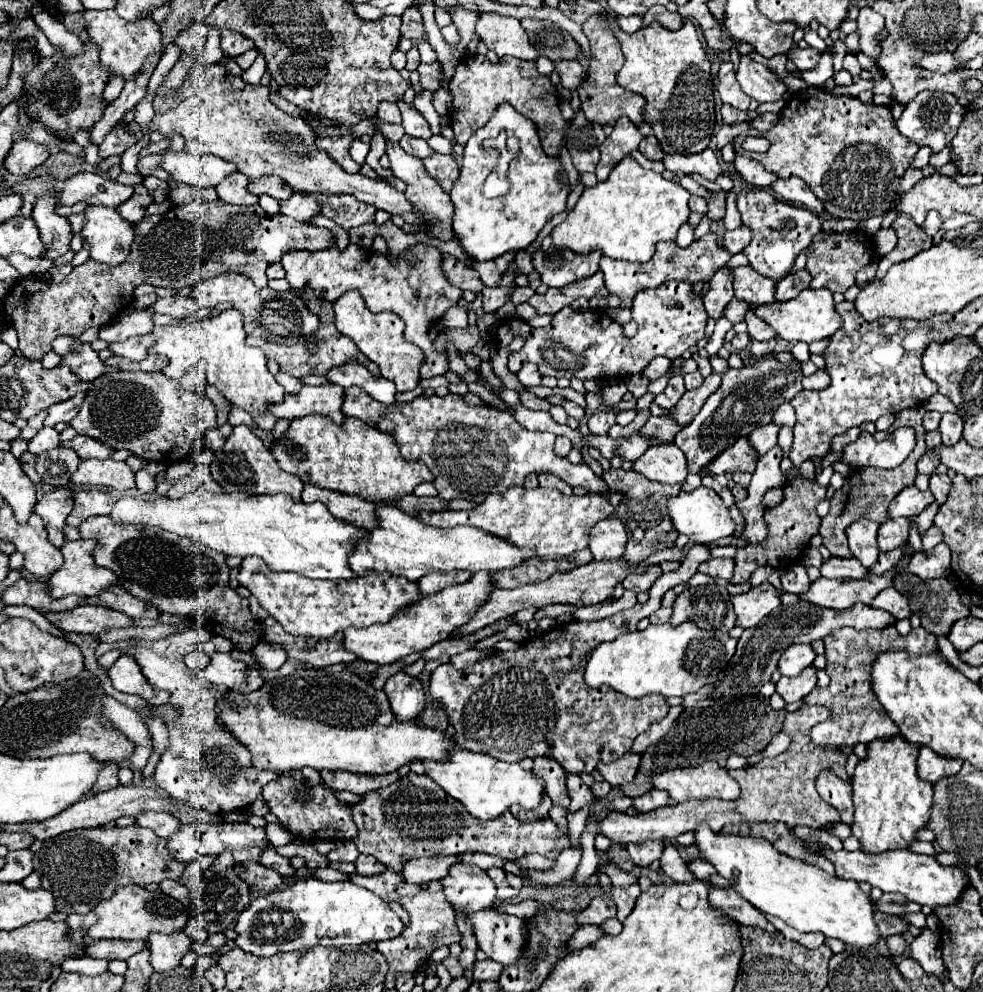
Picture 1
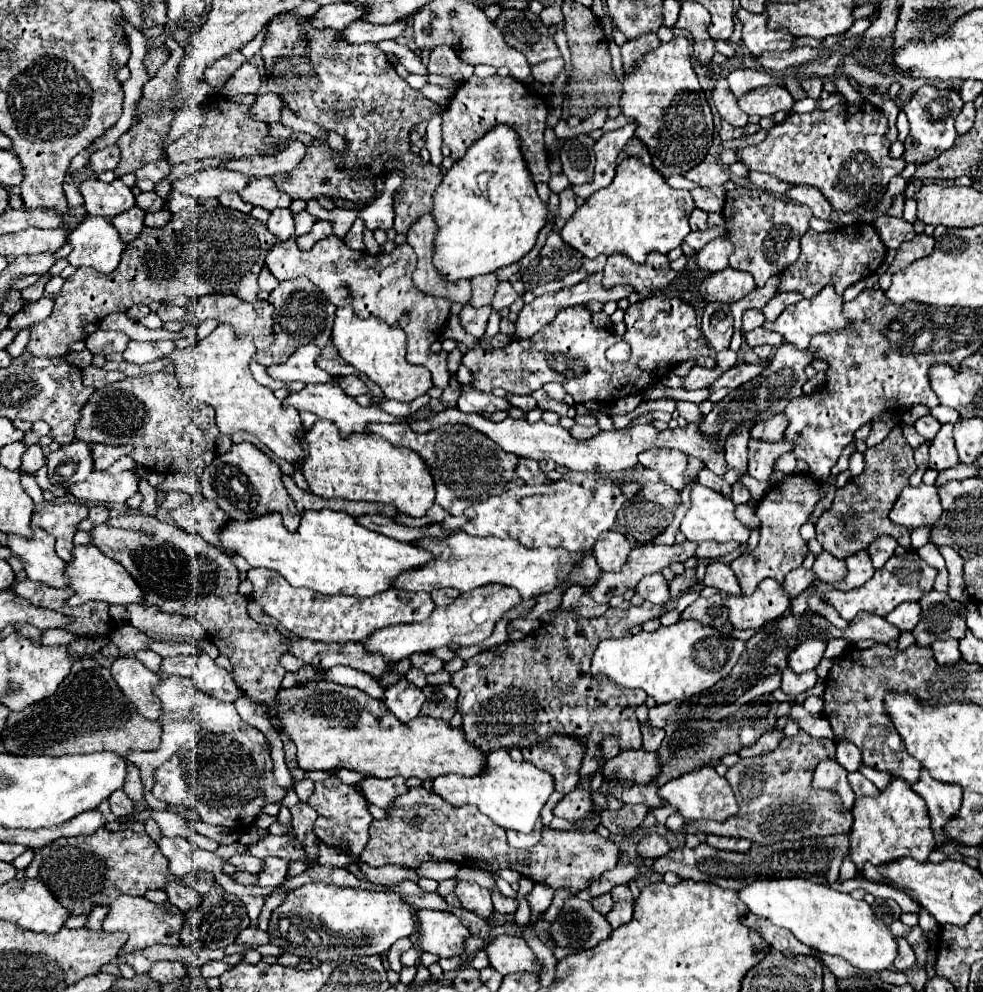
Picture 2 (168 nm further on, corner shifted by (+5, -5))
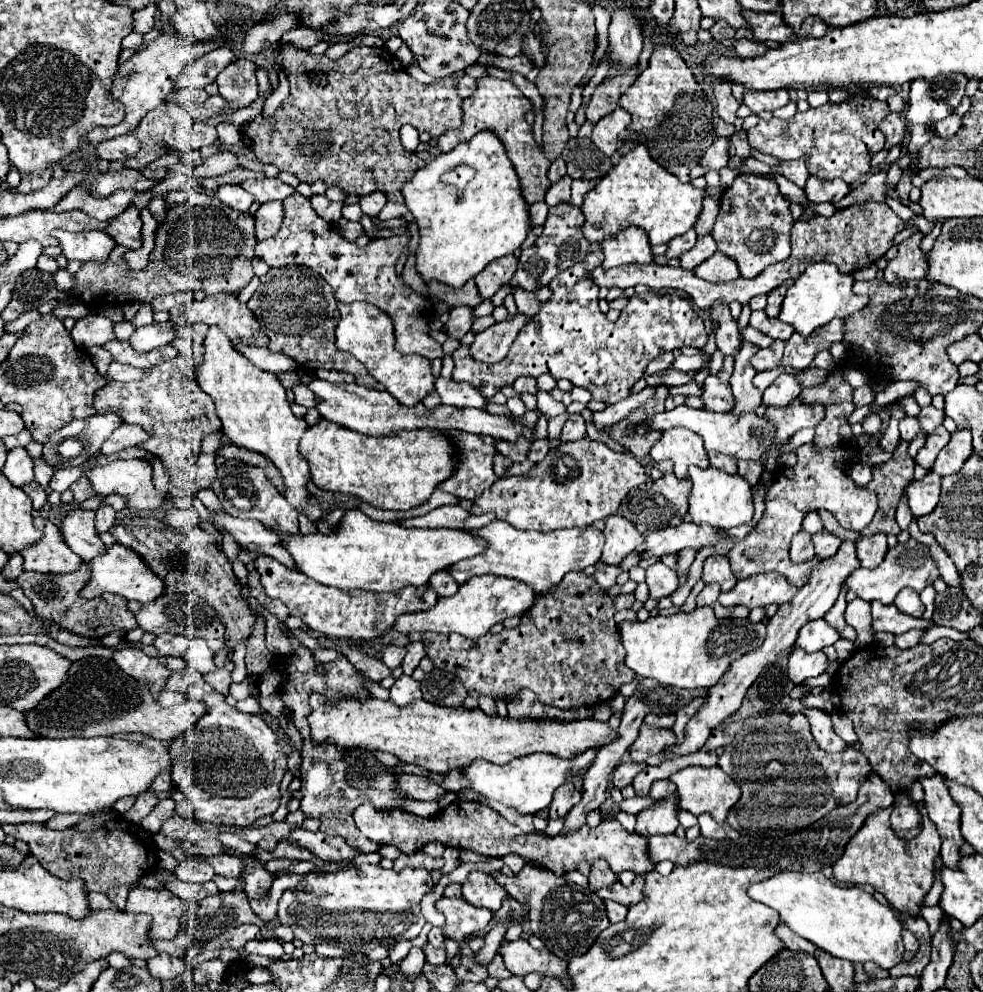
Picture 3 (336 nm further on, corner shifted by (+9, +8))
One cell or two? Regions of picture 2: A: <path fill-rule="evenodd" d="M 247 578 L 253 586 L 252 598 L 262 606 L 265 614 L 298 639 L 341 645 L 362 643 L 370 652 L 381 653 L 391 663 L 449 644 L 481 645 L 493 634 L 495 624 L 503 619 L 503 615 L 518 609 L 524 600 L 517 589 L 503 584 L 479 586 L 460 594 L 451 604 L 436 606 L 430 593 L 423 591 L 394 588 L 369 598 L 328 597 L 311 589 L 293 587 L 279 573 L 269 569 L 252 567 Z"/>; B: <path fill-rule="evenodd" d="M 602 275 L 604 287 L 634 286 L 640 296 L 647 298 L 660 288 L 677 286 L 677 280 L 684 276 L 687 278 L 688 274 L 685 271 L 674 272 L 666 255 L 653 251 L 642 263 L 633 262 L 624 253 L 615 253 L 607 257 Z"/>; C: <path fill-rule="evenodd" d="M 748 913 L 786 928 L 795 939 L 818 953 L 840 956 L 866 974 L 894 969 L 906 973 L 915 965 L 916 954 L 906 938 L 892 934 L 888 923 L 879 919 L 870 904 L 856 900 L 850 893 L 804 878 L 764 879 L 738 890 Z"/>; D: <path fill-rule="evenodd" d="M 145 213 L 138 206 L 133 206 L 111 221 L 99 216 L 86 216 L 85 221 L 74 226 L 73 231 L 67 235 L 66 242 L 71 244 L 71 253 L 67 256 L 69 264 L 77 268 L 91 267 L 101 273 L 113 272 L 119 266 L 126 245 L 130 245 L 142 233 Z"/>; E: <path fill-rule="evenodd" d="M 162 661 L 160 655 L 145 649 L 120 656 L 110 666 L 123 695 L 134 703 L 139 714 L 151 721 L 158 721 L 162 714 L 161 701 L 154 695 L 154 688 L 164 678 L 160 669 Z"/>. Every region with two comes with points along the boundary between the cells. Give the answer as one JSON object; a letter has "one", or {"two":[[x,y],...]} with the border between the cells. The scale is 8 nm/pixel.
{"A":{"two":[[436,606],[429,616],[421,621],[386,625],[375,630],[361,642]]},"B":"one","C":{"two":[[896,937],[897,956],[893,961],[892,968]]},"D":{"two":[[111,221],[111,224],[119,234],[120,240],[125,245]]},"E":{"two":[[128,656],[138,659],[161,678]]}}

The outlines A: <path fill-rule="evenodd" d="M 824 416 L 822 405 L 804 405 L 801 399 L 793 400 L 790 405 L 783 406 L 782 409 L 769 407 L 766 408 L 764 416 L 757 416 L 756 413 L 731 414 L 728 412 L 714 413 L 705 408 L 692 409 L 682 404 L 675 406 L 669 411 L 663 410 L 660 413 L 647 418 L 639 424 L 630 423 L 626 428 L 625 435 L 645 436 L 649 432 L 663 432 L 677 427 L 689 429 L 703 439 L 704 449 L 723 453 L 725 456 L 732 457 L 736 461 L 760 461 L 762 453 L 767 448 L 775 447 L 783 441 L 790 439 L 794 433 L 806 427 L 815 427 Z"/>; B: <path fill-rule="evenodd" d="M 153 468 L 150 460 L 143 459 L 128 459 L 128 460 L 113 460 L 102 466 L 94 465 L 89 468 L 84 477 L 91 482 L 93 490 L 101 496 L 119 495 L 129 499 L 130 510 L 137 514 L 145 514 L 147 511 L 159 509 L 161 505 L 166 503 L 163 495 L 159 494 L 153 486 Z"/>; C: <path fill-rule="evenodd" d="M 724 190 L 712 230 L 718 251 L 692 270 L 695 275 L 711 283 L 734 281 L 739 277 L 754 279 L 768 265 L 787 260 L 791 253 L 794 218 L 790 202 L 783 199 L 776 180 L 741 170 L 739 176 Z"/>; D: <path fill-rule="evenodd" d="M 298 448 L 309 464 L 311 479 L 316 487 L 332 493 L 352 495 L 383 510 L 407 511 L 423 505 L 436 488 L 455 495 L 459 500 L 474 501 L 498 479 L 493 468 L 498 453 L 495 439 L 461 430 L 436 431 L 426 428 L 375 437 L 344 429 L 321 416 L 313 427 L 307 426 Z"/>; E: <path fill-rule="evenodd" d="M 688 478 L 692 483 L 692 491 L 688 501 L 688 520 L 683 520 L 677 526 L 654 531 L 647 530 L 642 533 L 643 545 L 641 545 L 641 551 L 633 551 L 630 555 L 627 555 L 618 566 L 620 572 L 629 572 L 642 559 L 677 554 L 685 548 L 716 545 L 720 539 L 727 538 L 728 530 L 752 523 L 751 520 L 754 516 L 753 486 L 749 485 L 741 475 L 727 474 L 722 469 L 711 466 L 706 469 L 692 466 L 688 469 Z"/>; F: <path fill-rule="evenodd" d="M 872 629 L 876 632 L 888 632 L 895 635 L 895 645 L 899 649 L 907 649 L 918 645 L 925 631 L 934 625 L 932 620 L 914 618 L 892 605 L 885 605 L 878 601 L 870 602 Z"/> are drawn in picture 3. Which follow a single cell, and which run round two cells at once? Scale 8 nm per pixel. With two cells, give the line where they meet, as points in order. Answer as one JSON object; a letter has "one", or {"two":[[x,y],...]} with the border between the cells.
{"A":{"two":[[764,415],[774,430],[770,447]]},"B":"one","C":{"two":[[718,250],[735,262],[740,276]]},"D":{"two":[[440,431],[447,437],[447,440],[453,447],[451,457],[454,469],[438,487]]},"E":{"two":[[688,520],[706,523],[726,532]]},"F":{"two":[[925,630],[909,629],[895,635]]}}

